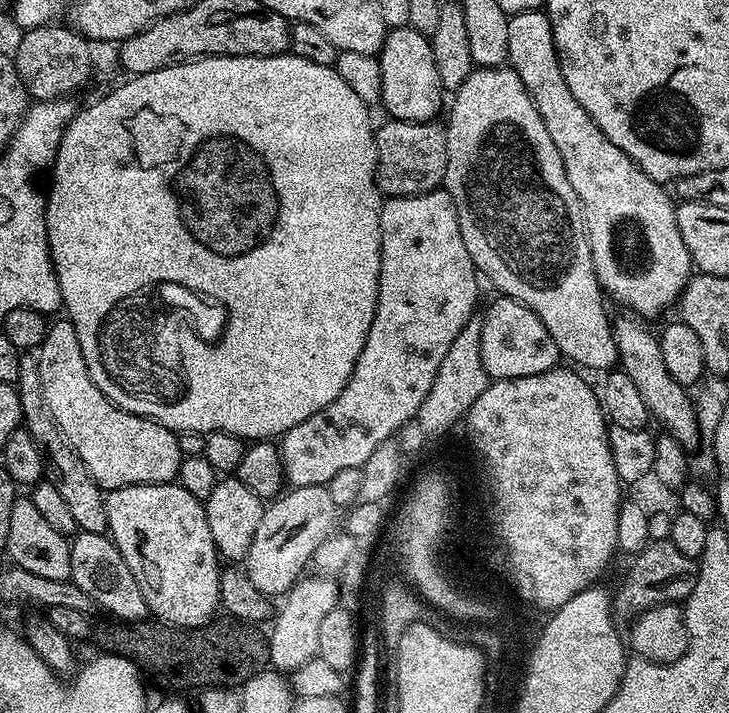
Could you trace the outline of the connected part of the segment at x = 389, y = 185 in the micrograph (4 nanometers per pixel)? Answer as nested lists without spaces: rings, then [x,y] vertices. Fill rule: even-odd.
[[[389,119],[388,124],[384,124],[375,129],[376,149],[378,158],[376,159],[376,183],[380,185],[380,191],[385,197],[390,196],[413,196],[423,192],[437,191],[444,183],[446,174],[446,134],[445,125],[440,122],[425,122],[415,124],[409,120]]]

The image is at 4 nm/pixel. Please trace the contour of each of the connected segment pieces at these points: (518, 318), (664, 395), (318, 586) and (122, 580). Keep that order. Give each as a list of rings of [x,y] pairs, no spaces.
[[[500,294],[483,315],[482,362],[492,380],[513,380],[523,376],[533,376],[557,367],[561,359],[554,338],[546,326],[524,304]]]
[[[632,314],[626,315],[628,316],[620,316],[618,318],[615,317],[615,319],[612,320],[612,333],[614,334],[614,342],[616,343],[616,358],[618,361],[619,371],[626,373],[627,376],[632,379],[632,381],[634,382],[634,387],[640,391],[640,393],[642,394],[642,399],[646,401],[646,406],[648,407],[649,413],[651,413],[651,415],[654,417],[655,423],[657,420],[657,422],[660,423],[662,427],[664,427],[661,429],[664,429],[667,433],[670,433],[671,436],[674,437],[674,439],[678,441],[681,446],[684,447],[684,449],[692,450],[692,447],[695,449],[700,441],[700,427],[698,426],[698,420],[696,418],[696,407],[692,405],[692,398],[689,389],[683,388],[683,386],[680,385],[678,382],[674,382],[674,378],[670,378],[670,370],[666,370],[666,362],[662,362],[662,350],[660,349],[659,335],[657,335],[655,331],[651,332],[651,330],[648,329],[642,321],[640,321],[643,319],[637,318],[635,315]]]
[[[302,578],[293,585],[285,598],[281,601],[282,608],[276,618],[276,624],[272,628],[272,634],[268,636],[269,663],[280,672],[302,670],[319,655],[319,629],[322,626],[326,614],[337,607],[338,586],[337,583],[327,578]]]
[[[77,531],[71,537],[70,579],[90,597],[97,609],[105,608],[112,615],[109,617],[120,622],[149,619],[146,598],[142,598],[142,590],[138,590],[138,582],[134,574],[130,574],[130,566],[126,566],[111,535]]]

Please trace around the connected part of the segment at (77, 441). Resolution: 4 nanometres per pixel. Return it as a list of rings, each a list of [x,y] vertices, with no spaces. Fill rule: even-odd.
[[[66,318],[56,319],[49,323],[48,333],[38,349],[40,381],[54,422],[62,434],[70,438],[70,446],[78,450],[78,458],[86,462],[86,470],[90,470],[104,490],[135,484],[173,483],[182,459],[176,433],[147,416],[119,408],[111,398],[102,394],[90,378],[74,326]]]

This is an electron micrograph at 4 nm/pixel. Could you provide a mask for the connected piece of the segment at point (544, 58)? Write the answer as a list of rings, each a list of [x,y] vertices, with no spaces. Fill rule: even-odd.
[[[543,11],[517,12],[508,21],[510,38],[508,39],[507,63],[512,71],[522,78],[524,91],[534,102],[538,114],[542,114],[542,122],[546,130],[550,130],[550,138],[554,138],[554,146],[558,146],[558,154],[562,154],[562,166],[566,166],[566,178],[570,178],[570,186],[580,196],[580,205],[584,207],[584,227],[588,229],[588,241],[592,251],[594,270],[601,288],[609,297],[622,300],[633,313],[660,312],[667,304],[675,305],[684,287],[694,272],[690,254],[686,250],[686,242],[682,242],[682,234],[676,221],[676,204],[673,197],[667,196],[665,189],[651,180],[578,106],[574,94],[566,86],[566,78],[562,78],[560,60],[556,56],[556,47],[552,37],[552,27]]]

